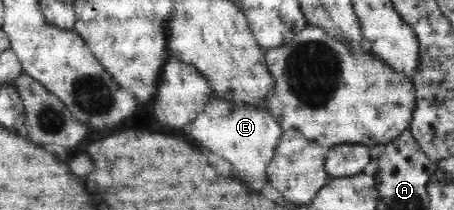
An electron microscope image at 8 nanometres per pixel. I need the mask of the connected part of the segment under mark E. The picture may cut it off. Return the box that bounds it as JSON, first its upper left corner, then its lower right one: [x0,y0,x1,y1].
[185,97,281,191]

